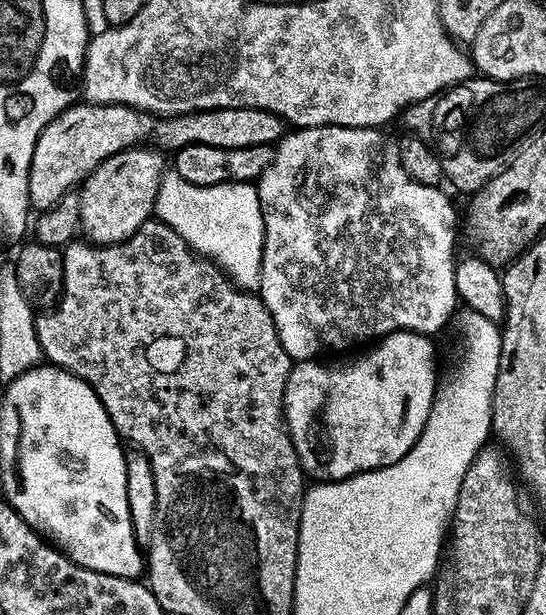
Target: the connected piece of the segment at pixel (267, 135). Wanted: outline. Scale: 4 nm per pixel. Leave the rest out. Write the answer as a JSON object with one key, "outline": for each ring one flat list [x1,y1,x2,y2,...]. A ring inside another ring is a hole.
{"outline":[[74,102,47,124,35,144,28,178,29,205,38,212,49,209,66,193,83,185,103,160,145,142,155,142,164,150,185,148,191,144,238,149,275,146,284,135,286,122,283,118,261,108,215,108,161,118,125,104]]}

